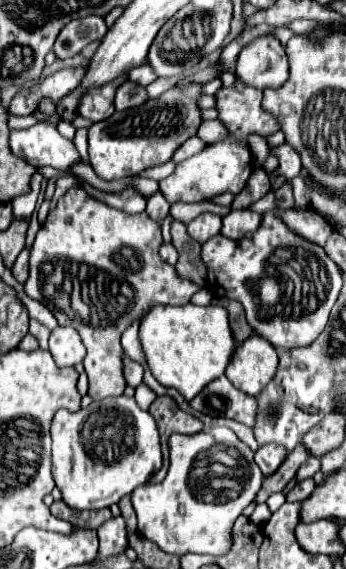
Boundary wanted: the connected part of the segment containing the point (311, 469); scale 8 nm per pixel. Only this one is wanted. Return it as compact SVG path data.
M312 456L312 458L308 458L308 460L300 466L296 478L298 478L298 480L304 480L304 478L308 478L308 476L314 476L318 470L320 470L320 458Z

